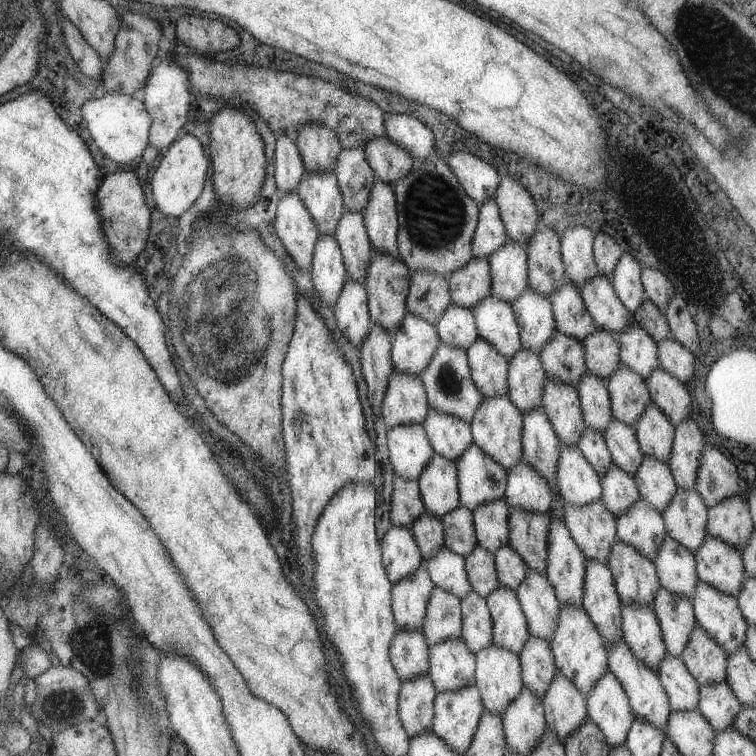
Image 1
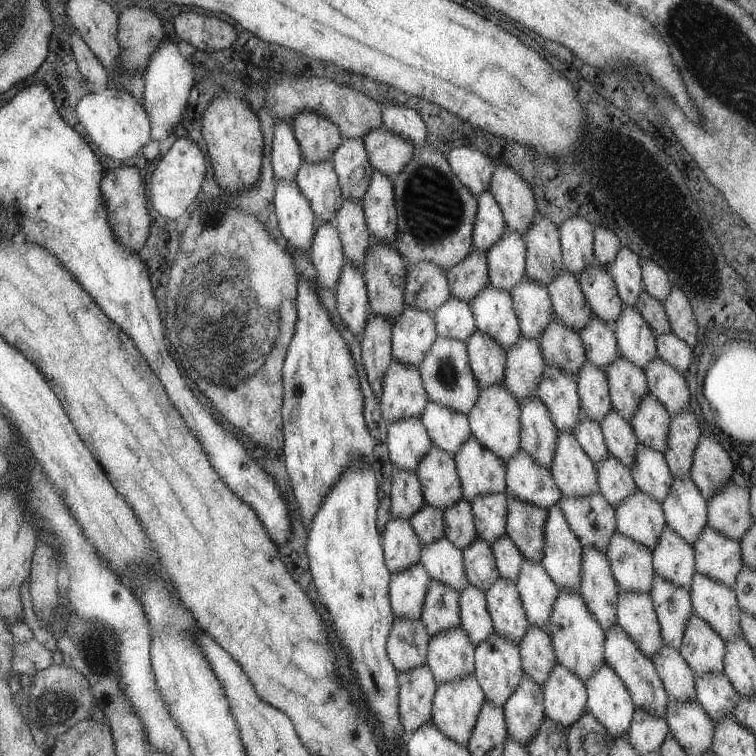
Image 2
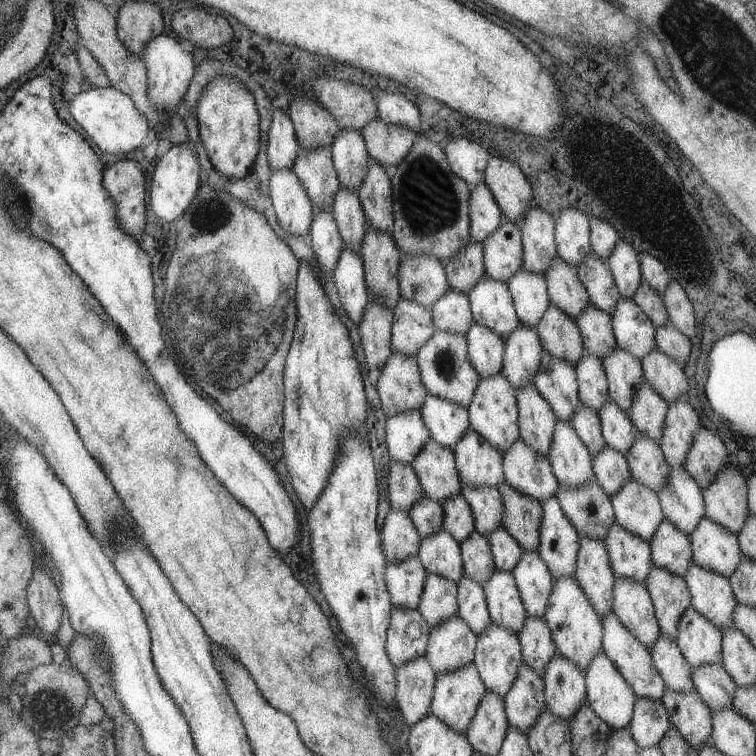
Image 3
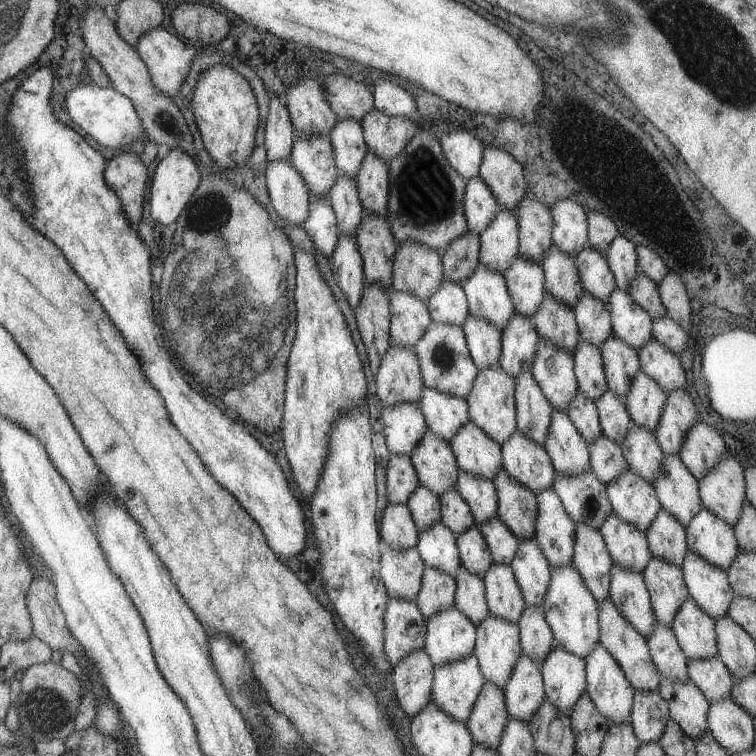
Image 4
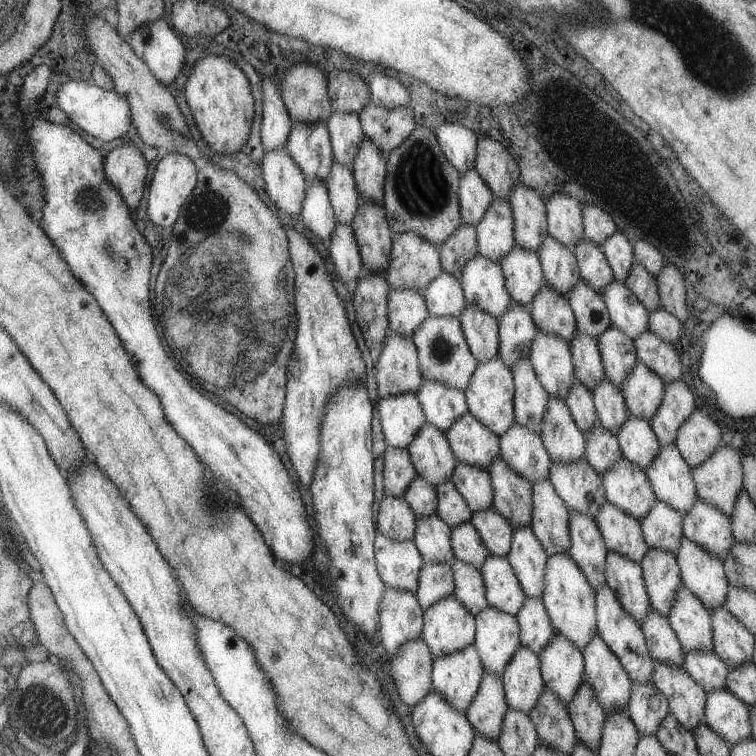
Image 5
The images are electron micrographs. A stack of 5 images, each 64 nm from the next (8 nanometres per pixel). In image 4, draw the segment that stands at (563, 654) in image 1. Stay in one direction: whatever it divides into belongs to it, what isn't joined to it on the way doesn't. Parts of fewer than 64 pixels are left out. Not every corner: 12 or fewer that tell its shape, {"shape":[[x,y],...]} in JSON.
{"shape":[[572,566],[550,570],[541,609],[580,659],[600,641],[598,604]]}

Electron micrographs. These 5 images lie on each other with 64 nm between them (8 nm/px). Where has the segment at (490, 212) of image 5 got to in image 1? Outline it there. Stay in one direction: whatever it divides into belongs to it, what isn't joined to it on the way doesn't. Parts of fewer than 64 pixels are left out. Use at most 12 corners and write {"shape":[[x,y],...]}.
{"shape":[[507,239],[487,260],[490,294],[512,304],[528,286],[525,247]]}

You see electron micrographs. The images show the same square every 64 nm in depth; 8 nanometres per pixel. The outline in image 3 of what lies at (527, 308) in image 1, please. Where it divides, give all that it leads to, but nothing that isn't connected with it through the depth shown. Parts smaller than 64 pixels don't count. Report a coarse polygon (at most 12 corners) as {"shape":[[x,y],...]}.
{"shape":[[521,267],[506,282],[519,324],[549,308],[545,276]]}

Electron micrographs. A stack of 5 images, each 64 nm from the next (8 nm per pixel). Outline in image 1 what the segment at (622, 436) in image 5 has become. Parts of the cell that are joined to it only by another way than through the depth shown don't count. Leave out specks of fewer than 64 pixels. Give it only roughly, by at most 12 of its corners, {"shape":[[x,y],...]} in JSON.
{"shape":[[643,457],[633,478],[659,514],[678,489],[670,468]]}

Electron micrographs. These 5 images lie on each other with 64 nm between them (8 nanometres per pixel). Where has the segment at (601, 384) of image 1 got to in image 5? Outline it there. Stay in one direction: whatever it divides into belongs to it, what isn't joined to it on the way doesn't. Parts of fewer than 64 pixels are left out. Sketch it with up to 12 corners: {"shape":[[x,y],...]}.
{"shape":[[596,340],[569,342],[574,377],[591,393],[604,380]]}

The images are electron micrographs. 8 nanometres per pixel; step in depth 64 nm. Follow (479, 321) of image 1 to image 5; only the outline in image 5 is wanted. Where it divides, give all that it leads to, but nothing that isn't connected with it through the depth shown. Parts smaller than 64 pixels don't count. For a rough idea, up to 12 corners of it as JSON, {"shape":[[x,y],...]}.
{"shape":[[498,262],[461,269],[466,302],[496,320],[513,304]]}

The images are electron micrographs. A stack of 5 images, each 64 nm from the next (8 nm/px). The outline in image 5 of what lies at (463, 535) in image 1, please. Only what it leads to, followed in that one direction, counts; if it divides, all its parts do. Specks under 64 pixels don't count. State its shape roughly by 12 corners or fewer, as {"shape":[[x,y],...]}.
{"shape":[[451,481],[437,487],[436,514],[447,526],[469,523],[472,512]]}

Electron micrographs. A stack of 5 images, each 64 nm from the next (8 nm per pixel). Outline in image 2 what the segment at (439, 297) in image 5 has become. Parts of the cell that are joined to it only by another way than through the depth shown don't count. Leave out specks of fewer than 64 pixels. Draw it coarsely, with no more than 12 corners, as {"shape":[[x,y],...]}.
{"shape":[[449,297],[435,311],[436,333],[466,344],[476,330],[465,301]]}

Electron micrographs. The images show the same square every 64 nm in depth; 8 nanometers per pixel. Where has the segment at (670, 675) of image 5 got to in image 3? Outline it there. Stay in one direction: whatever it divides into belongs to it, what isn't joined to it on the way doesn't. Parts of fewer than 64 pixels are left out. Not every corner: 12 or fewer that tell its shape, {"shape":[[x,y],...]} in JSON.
{"shape":[[665,688],[670,725],[696,752],[710,742],[711,712],[695,689]]}

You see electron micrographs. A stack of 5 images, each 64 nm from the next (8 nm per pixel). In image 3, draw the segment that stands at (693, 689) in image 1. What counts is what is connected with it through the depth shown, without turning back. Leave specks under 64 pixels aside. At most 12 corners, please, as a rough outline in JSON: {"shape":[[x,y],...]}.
{"shape":[[659,634],[649,650],[667,689],[694,689],[691,666],[673,639]]}

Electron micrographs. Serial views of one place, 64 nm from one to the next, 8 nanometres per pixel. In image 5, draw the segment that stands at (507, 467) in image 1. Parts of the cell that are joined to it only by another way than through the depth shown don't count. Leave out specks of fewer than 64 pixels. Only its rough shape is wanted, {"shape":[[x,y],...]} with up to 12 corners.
{"shape":[[498,356],[475,367],[467,410],[497,438],[514,423],[512,374]]}

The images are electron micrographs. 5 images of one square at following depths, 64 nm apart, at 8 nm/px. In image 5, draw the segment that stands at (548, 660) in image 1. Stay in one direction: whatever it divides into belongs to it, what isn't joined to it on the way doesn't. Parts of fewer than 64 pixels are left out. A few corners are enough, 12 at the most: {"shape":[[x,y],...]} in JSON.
{"shape":[[525,597],[515,617],[520,646],[538,657],[554,635],[542,600]]}

